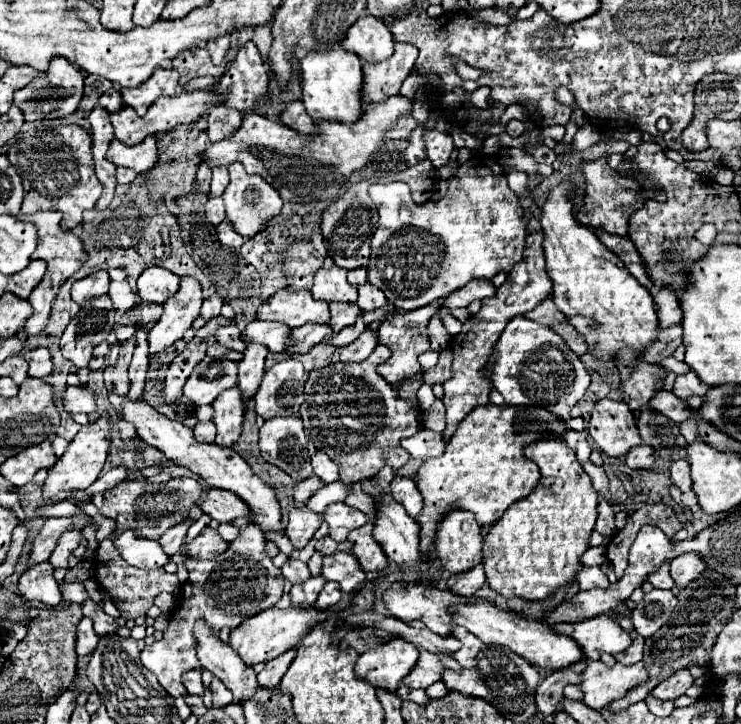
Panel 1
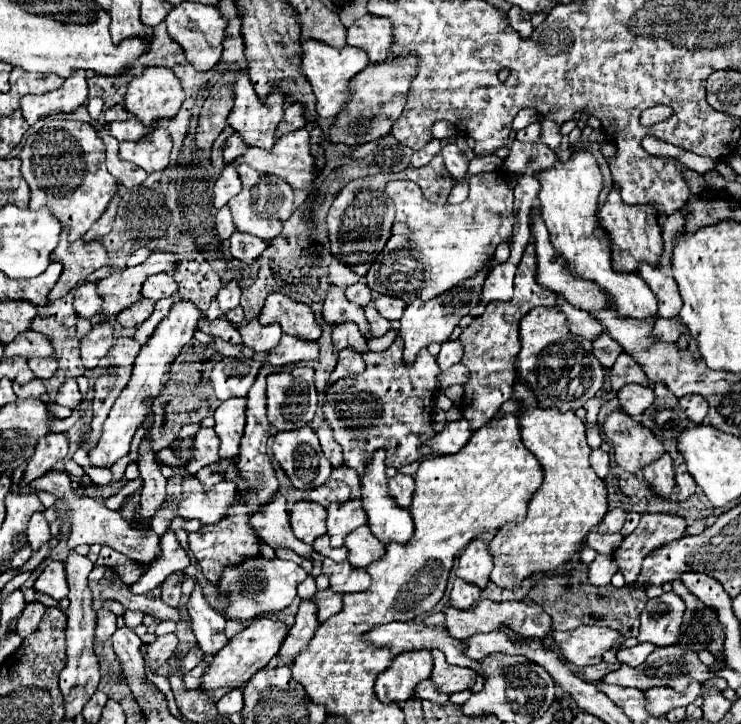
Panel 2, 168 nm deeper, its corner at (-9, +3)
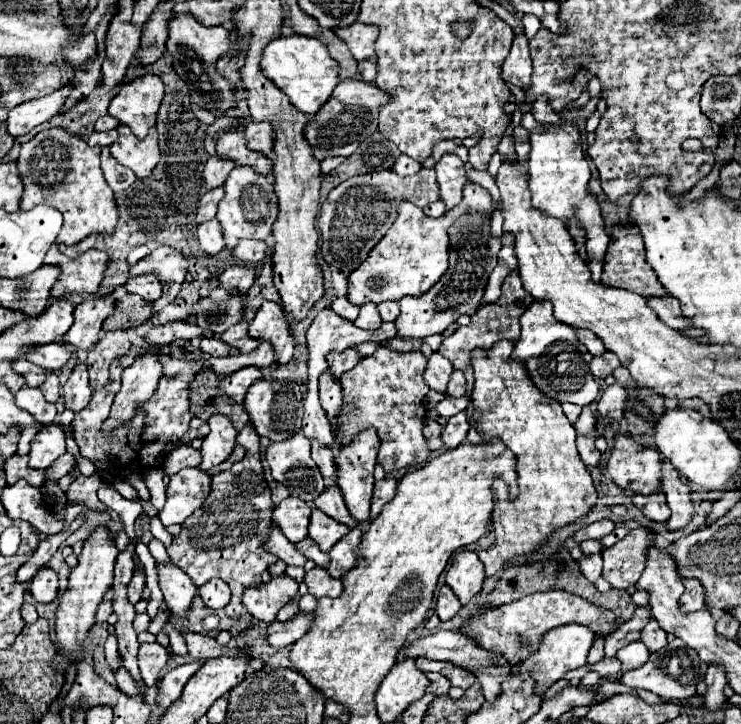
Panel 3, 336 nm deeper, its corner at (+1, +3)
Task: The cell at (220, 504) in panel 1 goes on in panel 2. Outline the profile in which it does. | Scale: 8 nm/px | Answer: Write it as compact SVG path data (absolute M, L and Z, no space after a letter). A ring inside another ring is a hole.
M177 468L183 478L183 492L179 498L179 516L183 520L199 520L203 524L217 524L227 508L235 502L237 486L233 482L219 482L211 488L203 486L195 476L187 474L185 468Z

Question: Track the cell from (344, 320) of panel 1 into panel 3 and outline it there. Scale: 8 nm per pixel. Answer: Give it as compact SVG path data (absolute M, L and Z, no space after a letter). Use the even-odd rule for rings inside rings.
M349 348L349 350L343 350L341 354L329 354L327 360L329 360L329 366L333 368L333 374L339 378L345 370L351 370L361 360L361 356L357 350Z

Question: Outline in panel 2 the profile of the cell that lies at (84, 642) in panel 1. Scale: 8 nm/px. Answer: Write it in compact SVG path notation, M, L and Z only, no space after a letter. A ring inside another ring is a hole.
M101 608L101 610L99 610L99 616L97 616L97 630L95 630L97 640L105 642L107 638L111 638L111 634L113 634L115 628L117 628L115 622L117 622L117 616L115 616L111 610Z

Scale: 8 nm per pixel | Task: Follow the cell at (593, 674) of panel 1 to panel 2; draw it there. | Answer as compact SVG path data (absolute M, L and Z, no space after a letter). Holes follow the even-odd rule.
M667 646L667 648L655 648L653 654L647 656L647 664L641 664L637 668L631 668L623 664L617 672L609 672L603 682L605 684L617 684L617 686L631 686L637 690L647 690L651 686L665 686L673 688L677 692L683 692L691 682L705 684L713 674L709 674L709 668L699 660L699 656L693 650L681 650L681 646Z

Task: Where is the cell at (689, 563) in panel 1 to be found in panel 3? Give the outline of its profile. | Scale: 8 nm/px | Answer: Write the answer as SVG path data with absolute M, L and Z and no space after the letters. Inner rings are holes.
M683 578L685 592L681 596L681 610L683 612L693 612L693 610L703 610L705 608L705 588L699 580L695 578Z

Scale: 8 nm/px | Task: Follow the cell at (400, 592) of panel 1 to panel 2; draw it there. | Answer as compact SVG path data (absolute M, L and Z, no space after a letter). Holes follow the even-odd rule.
M481 600L475 608L469 610L455 610L449 608L445 612L447 620L445 626L453 638L465 640L473 634L479 632L493 632L493 630L511 630L519 634L521 638L547 638L551 632L551 616L533 600L521 600L521 602L491 602L491 600Z

